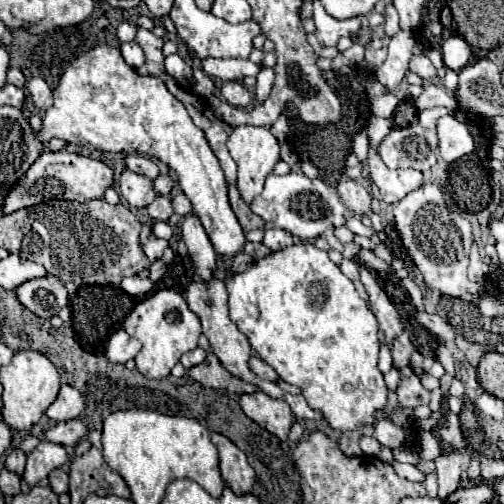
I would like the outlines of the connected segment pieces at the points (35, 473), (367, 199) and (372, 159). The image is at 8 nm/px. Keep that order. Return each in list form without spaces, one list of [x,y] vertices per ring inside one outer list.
[[[41,442],[29,456],[27,456],[27,466],[23,472],[23,480],[29,486],[39,484],[43,478],[47,478],[47,474],[59,466],[63,466],[69,460],[67,452],[63,446],[59,444],[51,444],[51,442]]]
[[[343,180],[343,182],[339,182],[337,190],[339,190],[339,196],[345,202],[345,206],[351,212],[355,212],[357,216],[363,216],[363,214],[367,214],[371,210],[371,194],[361,182]]]
[[[369,150],[369,166],[371,166],[371,180],[377,184],[381,192],[381,200],[387,204],[399,202],[411,190],[417,190],[423,184],[423,174],[419,170],[389,170],[377,152]]]

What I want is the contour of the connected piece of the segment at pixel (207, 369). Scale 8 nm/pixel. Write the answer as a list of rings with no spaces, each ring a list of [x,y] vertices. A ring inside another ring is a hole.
[[[213,352],[207,354],[207,358],[203,360],[203,364],[193,366],[193,368],[189,370],[189,374],[191,374],[193,380],[201,382],[203,386],[223,388],[223,390],[227,390],[227,392],[231,392],[231,394],[239,394],[239,396],[245,394],[245,392],[251,394],[251,392],[257,390],[257,386],[253,386],[253,384],[249,384],[249,382],[243,382],[243,380],[235,378],[233,374],[229,374],[229,372],[223,368],[223,364],[219,364],[219,358],[217,358]]]

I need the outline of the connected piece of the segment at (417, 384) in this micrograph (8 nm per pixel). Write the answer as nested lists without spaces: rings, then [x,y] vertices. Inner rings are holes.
[[[411,366],[399,370],[401,380],[397,388],[397,400],[401,408],[415,408],[419,404],[429,404],[429,392],[423,388],[421,380],[415,376]]]

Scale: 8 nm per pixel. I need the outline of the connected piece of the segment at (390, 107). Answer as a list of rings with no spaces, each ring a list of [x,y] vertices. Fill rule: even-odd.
[[[383,94],[383,96],[379,96],[379,98],[373,98],[373,114],[375,116],[379,116],[379,118],[391,118],[393,116],[393,112],[395,112],[395,108],[397,108],[397,104],[399,104],[399,98],[397,98],[397,94]]]

